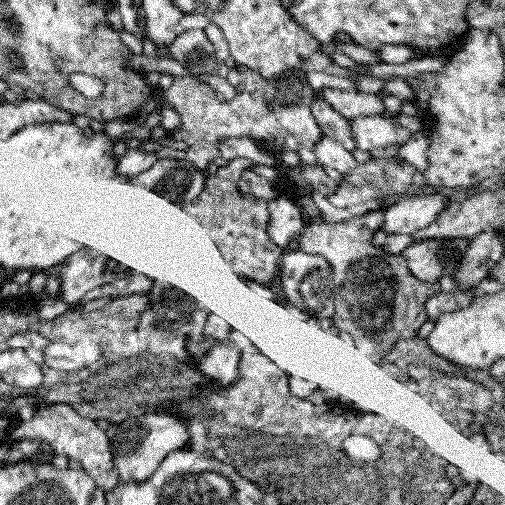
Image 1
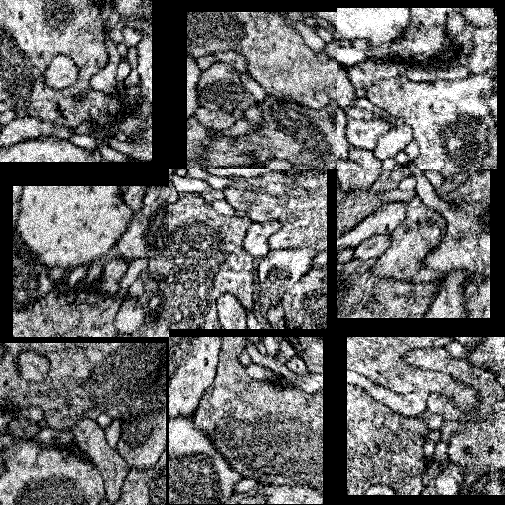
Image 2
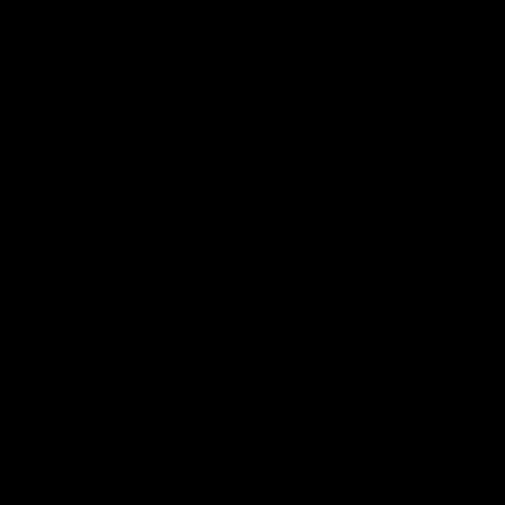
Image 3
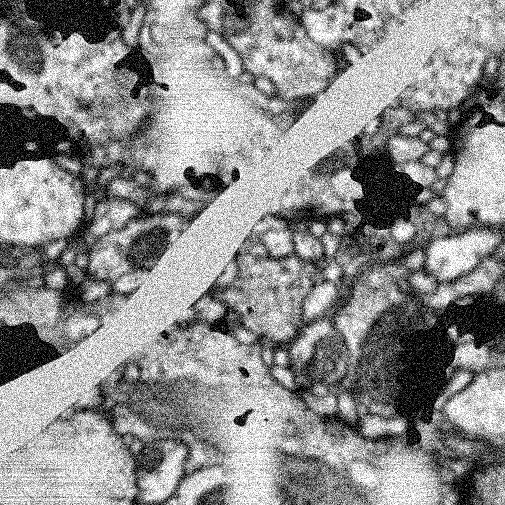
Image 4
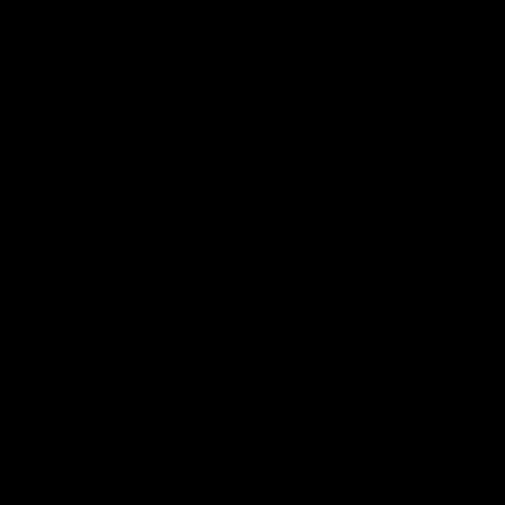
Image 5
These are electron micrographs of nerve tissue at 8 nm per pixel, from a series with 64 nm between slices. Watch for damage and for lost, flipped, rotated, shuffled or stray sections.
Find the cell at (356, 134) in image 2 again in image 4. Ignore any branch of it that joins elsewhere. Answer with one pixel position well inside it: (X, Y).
(402, 149)

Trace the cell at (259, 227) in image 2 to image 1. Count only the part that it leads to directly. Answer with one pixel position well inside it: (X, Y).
(286, 219)

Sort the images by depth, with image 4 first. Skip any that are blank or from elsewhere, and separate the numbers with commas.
4, 1, 2

